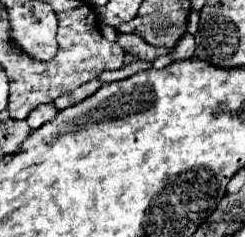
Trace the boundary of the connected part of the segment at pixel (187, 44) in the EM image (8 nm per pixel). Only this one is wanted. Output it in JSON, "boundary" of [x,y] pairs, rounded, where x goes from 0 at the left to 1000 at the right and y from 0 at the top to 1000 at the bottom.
{"boundary":[[[755,135],[739,177],[714,186],[714,203],[698,211],[690,236],[714,245],[714,253],[747,253],[747,245],[780,245],[788,219],[796,219],[796,169],[788,169],[788,152],[771,135]]]}

